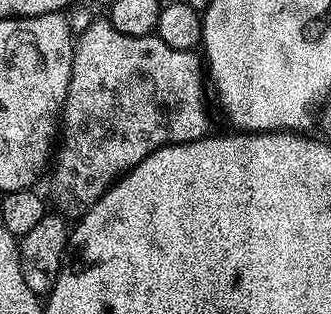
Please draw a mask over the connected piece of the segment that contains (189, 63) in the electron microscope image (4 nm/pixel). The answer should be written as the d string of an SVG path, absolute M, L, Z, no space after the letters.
M104 17L94 20L81 35L79 32L75 36L72 48L72 76L70 77L70 85L68 86L62 112L62 134L59 136L58 146L54 151L54 162L51 164L50 174L47 176L47 179L49 178L48 195L46 194L47 202L51 206L53 203L56 206L53 208L69 220L79 220L80 216L89 211L107 193L108 188L121 175L125 174L129 169L138 166L147 155L154 153L159 147L169 147L172 143L189 143L195 139L205 138L209 134L208 126L212 123L211 117L208 116L208 99L204 96L204 87L206 91L205 71L205 64L196 51L170 49L170 45L166 45L166 41L159 39L155 33L143 35L142 37L130 37L126 33L118 33L118 29L114 29L114 25L109 23L107 18Z

